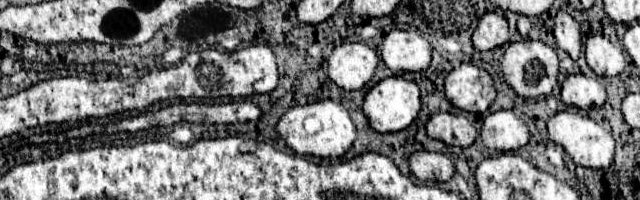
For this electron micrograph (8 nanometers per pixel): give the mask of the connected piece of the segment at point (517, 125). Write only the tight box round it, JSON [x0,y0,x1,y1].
[481,110,531,152]

